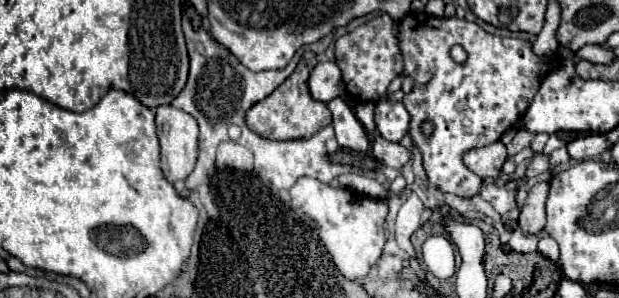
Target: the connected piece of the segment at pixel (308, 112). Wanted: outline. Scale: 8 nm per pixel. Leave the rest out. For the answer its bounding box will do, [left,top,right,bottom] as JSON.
[246,52,332,140]

